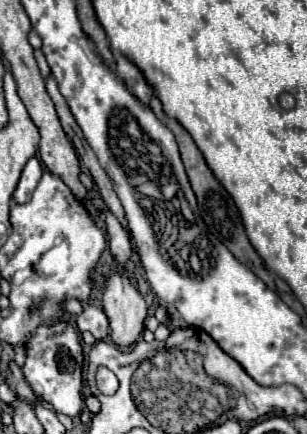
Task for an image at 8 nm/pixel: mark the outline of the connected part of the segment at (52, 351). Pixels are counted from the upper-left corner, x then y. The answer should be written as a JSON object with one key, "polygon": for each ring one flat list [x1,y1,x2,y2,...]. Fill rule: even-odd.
{"polygon":[[58,322,52,326,40,326,26,350,24,376,28,376,28,382,32,384,36,394,42,400,48,400,56,412,62,412,62,414,74,418,84,408,82,362,84,362,84,358,82,358,80,336,74,326,70,326,66,322]]}

